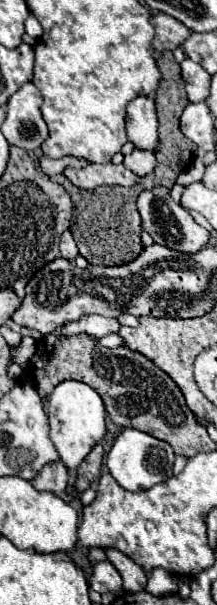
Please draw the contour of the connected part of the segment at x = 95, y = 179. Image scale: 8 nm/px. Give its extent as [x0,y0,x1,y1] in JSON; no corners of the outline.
[63,163,139,189]

